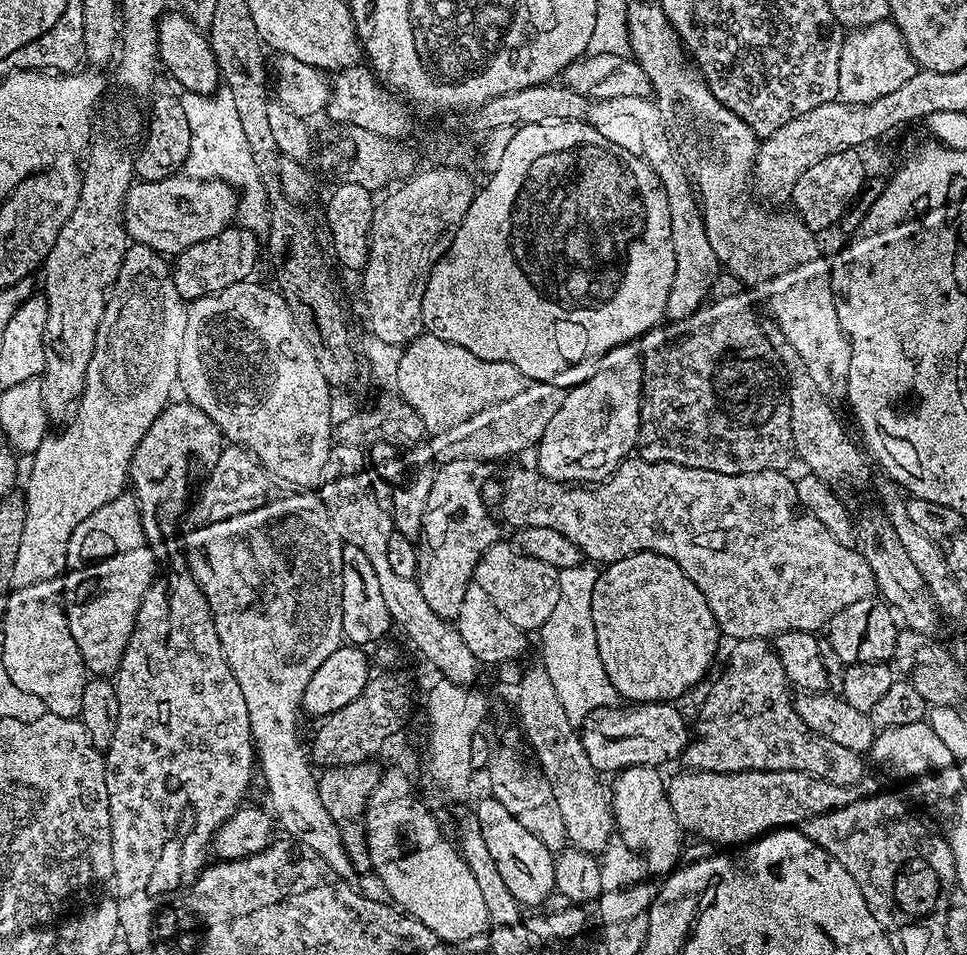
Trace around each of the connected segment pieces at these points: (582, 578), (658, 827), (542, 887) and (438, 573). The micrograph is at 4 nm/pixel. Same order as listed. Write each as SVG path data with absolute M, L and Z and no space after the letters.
M590 564L558 570L558 603L550 618L538 630L545 668L557 691L562 708L572 723L583 723L594 710L615 707L620 700L598 655L593 620L593 592L599 571Z
M646 766L625 768L615 777L616 785L610 788L610 803L618 838L630 846L630 850L644 857L644 867L651 875L653 872L659 878L664 878L681 863L680 847L684 844L686 833L678 818L674 818L665 777L660 777L658 773L656 768Z
M485 798L474 808L474 814L482 826L482 838L486 838L486 846L498 865L498 874L502 874L510 894L514 894L516 901L525 909L532 908L528 910L547 905L544 903L547 902L548 895L556 892L554 853L546 850L546 846L538 842L538 838L534 838L534 834L530 834L530 830L526 830L526 826L516 820L516 816L507 813L502 802Z
M455 460L449 464L442 464L436 468L436 477L433 478L430 486L430 498L426 498L426 510L422 518L422 526L420 527L420 535L418 537L418 551L422 557L422 570L416 573L416 583L419 584L422 590L422 598L426 598L427 605L430 610L434 610L434 614L438 614L444 620L452 622L455 621L458 610L462 610L462 598L466 598L466 590L468 585L473 583L476 575L476 567L482 558L482 554L486 554L486 550L490 550L490 546L501 543L502 536L500 536L501 525L498 523L497 517L488 513L488 508L484 505L484 483L488 480L488 475L492 472L493 465L482 460Z

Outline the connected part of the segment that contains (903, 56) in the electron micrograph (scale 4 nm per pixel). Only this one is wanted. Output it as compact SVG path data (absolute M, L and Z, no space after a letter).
M891 19L849 31L838 62L839 99L846 104L869 104L910 82L917 70L898 26Z

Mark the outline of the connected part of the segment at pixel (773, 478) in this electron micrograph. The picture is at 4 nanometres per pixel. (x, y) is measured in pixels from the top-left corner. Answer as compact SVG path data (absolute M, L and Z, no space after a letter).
M627 458L603 483L565 486L532 468L520 468L504 480L498 516L513 530L530 526L558 530L589 561L600 566L613 564L635 552L656 552L670 558L702 590L702 598L706 598L706 606L710 606L710 614L714 614L721 633L732 636L733 641L755 636L774 638L783 632L819 633L838 610L871 601L871 596L877 595L876 579L864 555L856 548L842 546L818 518L801 506L796 480L784 472L731 476L714 470Z

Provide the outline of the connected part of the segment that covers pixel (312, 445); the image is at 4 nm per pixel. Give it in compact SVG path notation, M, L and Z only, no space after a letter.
M251 279L238 282L234 286L226 286L226 290L215 292L191 301L187 305L186 334L182 334L182 350L178 354L178 381L179 391L184 391L183 399L189 404L198 406L202 414L206 414L218 426L225 441L247 450L258 461L261 469L265 468L277 481L285 480L288 486L295 486L300 490L312 490L324 479L326 458L330 454L333 441L334 417L332 418L332 396L326 378L322 378L322 370L318 370L318 358L314 358L314 350L302 338L302 330L298 330L298 322L294 322L294 314L290 314L290 306L280 297L275 287L267 288L264 284L252 284Z

